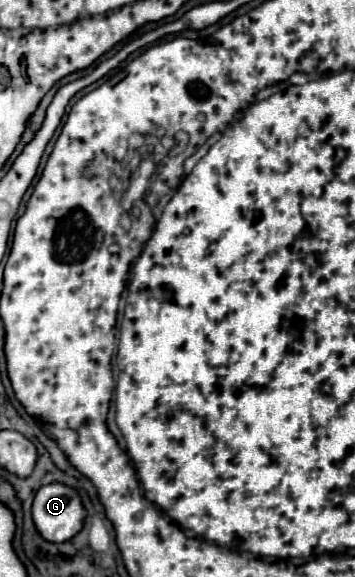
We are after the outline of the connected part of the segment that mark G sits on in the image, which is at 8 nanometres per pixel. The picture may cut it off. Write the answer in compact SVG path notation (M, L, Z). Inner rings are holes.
M51 483L37 491L31 517L45 541L63 543L81 531L85 509L75 489L61 483Z

